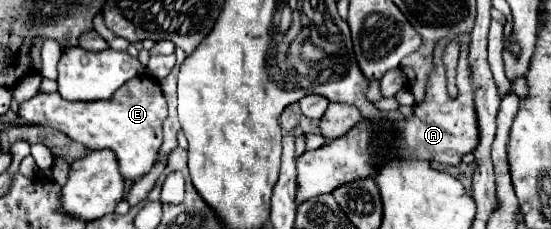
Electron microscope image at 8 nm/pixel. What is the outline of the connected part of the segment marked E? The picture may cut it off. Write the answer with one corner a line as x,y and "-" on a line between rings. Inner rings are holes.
138,76
136,80
124,84
124,88
120,88
112,100
66,102
58,92
54,92
36,94
32,100
20,104
20,118
32,124
56,128
88,150
112,150
118,160
122,178
132,182
146,176
158,160
158,150
162,146
162,122
166,114
168,110
164,94
158,82
148,76

